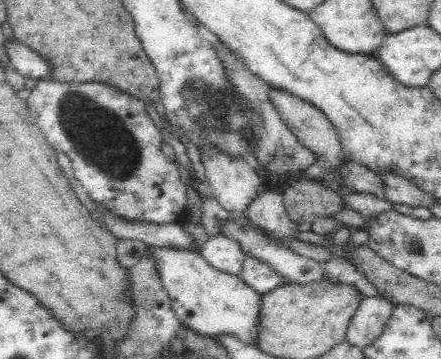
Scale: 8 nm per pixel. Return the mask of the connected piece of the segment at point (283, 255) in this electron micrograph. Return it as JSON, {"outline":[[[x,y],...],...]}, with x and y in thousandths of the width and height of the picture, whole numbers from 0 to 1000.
{"outline":[[[526,604],[506,613],[499,621],[497,638],[499,652],[533,666],[544,680],[544,691],[549,691],[553,708],[567,708],[571,719],[585,719],[594,735],[608,735],[621,758],[633,760],[633,766],[646,777],[639,791],[712,788],[712,783],[732,783],[735,777],[741,777],[739,763],[735,763],[730,733],[687,716],[685,710],[678,710],[676,702],[662,699],[653,685],[626,680],[626,674],[599,663],[594,652],[580,646],[580,638],[542,624]]]}

